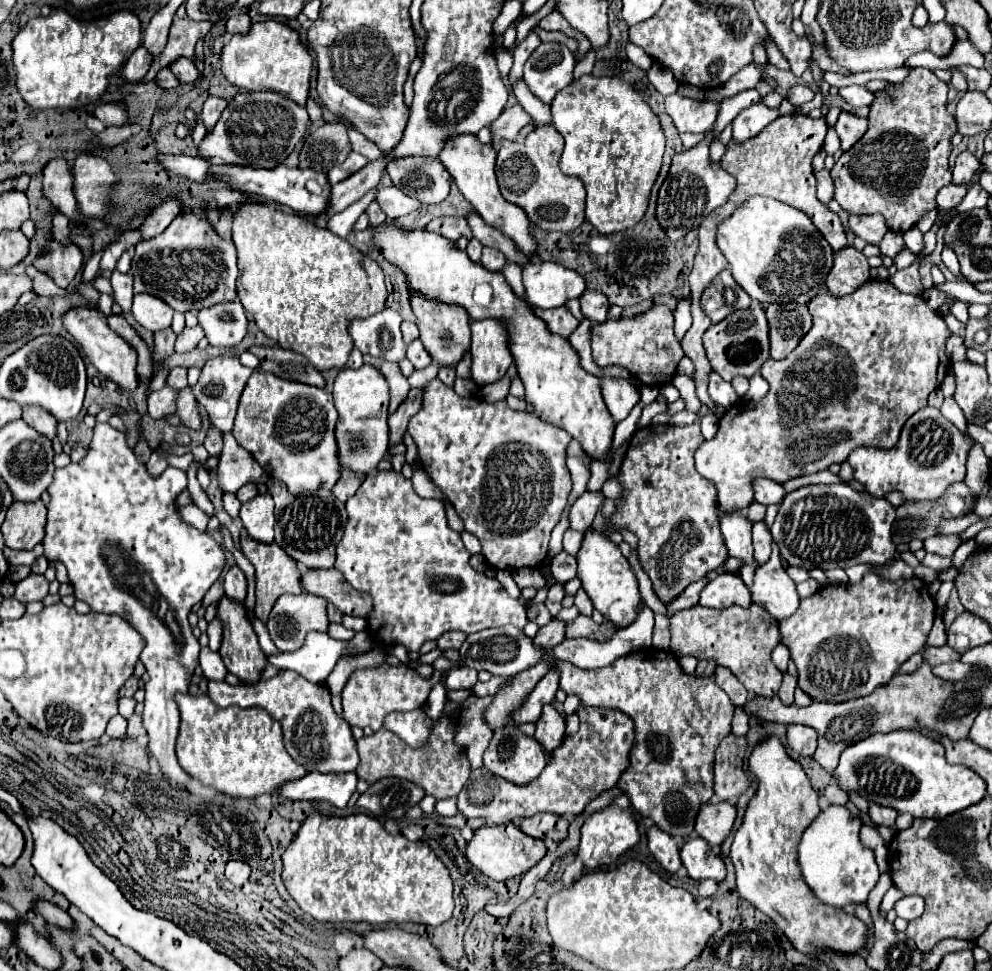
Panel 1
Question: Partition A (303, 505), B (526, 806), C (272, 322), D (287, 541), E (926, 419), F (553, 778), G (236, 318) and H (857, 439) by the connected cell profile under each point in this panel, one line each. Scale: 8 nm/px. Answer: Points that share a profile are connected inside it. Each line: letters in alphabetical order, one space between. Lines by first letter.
A D
B F
C
E
G
H

